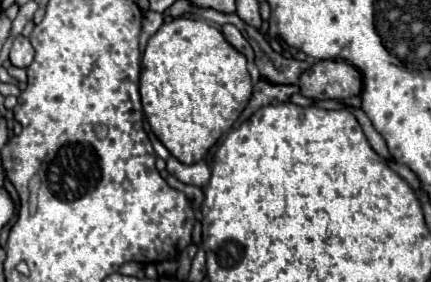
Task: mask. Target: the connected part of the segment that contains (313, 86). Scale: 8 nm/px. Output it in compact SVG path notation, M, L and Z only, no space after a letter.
M318 61L300 75L300 93L312 99L348 99L360 95L362 75L346 61Z

